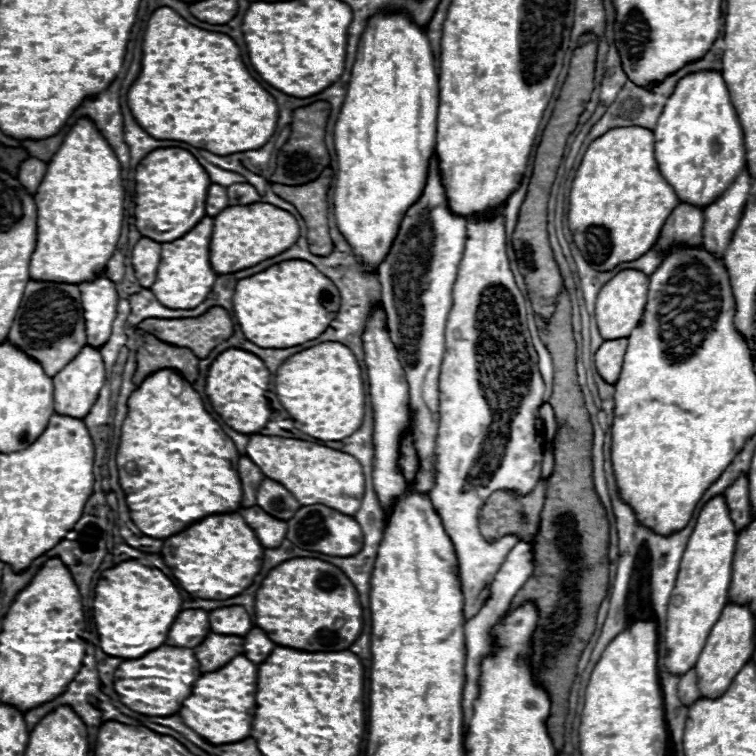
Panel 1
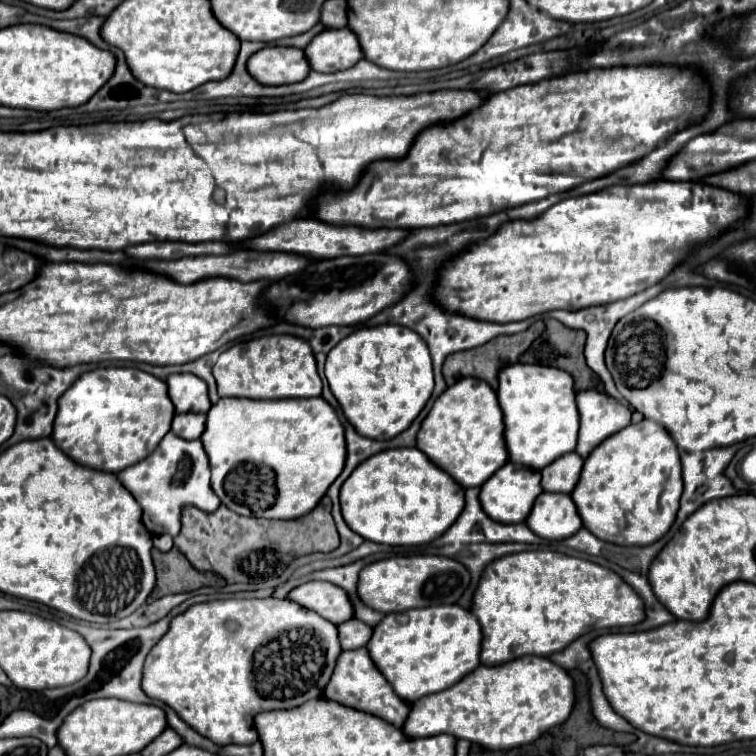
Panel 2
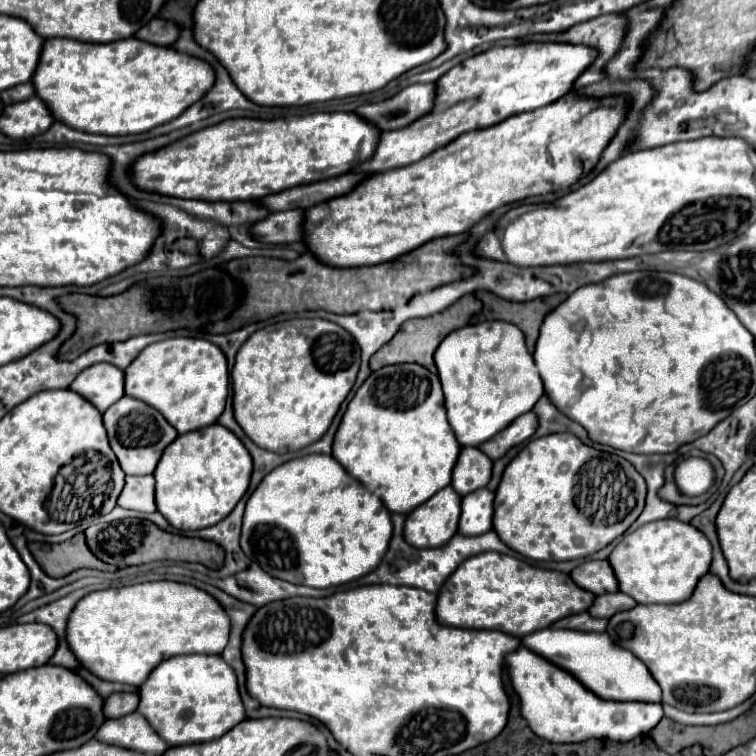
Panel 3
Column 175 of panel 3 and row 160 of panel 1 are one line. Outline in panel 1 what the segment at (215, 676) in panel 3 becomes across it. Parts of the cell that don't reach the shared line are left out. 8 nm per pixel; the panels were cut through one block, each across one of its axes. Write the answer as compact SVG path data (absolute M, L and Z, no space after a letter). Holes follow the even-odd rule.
M718 70L690 72L678 80L654 128L656 162L680 202L708 206L720 196L746 164L744 134Z

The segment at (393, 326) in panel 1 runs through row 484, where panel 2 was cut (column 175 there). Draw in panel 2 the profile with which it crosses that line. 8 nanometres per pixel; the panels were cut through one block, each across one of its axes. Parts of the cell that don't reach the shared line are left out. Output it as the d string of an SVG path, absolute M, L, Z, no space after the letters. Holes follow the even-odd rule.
M176 414L172 422L172 432L186 438L198 440L206 428L206 414Z

